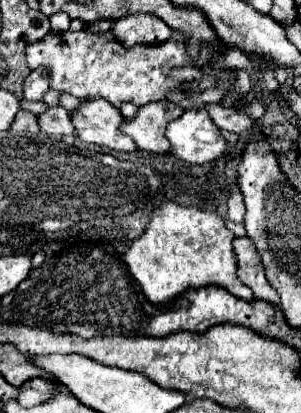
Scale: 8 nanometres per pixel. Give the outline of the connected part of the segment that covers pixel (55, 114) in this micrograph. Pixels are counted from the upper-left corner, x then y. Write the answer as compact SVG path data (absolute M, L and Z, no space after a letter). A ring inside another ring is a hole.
M52 106L46 112L38 114L38 126L40 126L40 132L48 136L66 136L76 132L70 120L70 112L62 106Z

